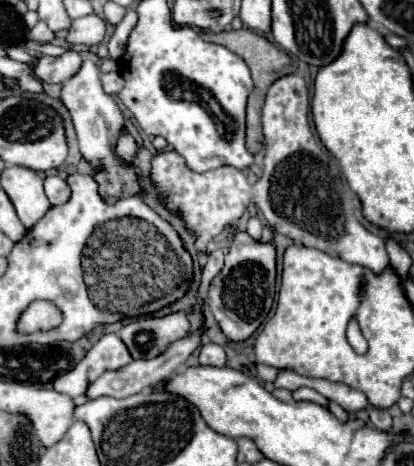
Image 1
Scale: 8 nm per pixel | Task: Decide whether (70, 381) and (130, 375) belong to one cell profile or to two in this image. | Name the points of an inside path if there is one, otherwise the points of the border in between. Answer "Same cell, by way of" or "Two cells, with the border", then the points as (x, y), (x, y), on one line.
Two cells, with the border (85, 395), (89, 384), (97, 381), (106, 371), (121, 369), (133, 360)

